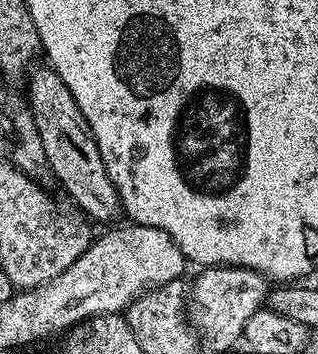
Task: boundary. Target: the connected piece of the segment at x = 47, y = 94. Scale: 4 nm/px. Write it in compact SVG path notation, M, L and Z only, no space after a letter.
M34 68L28 74L30 77L27 104L33 113L39 139L43 139L48 172L57 176L58 183L65 188L66 193L75 201L73 203L76 208L84 213L90 222L116 222L116 217L120 218L123 213L119 191L111 183L111 175L107 175L107 167L103 163L103 155L99 155L95 135L83 111L79 111L79 103L75 103L75 95L71 95L67 83L59 79L53 68L44 68Z

